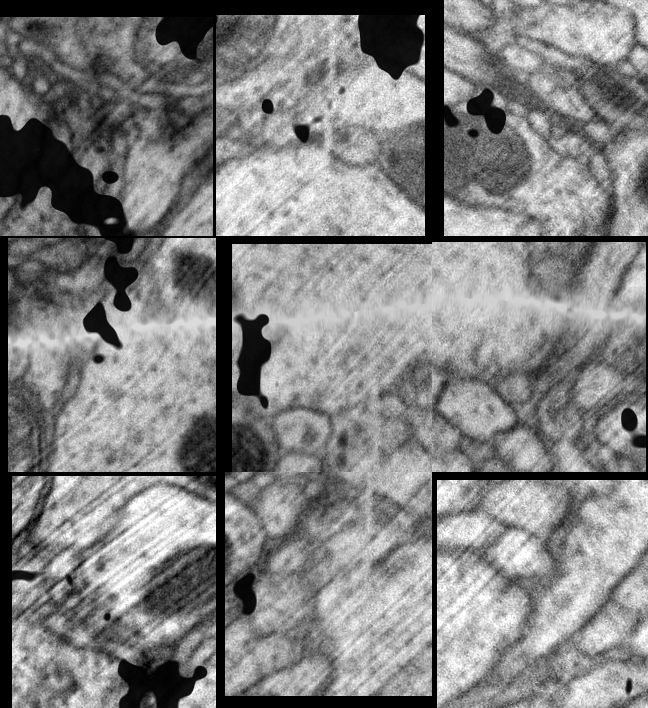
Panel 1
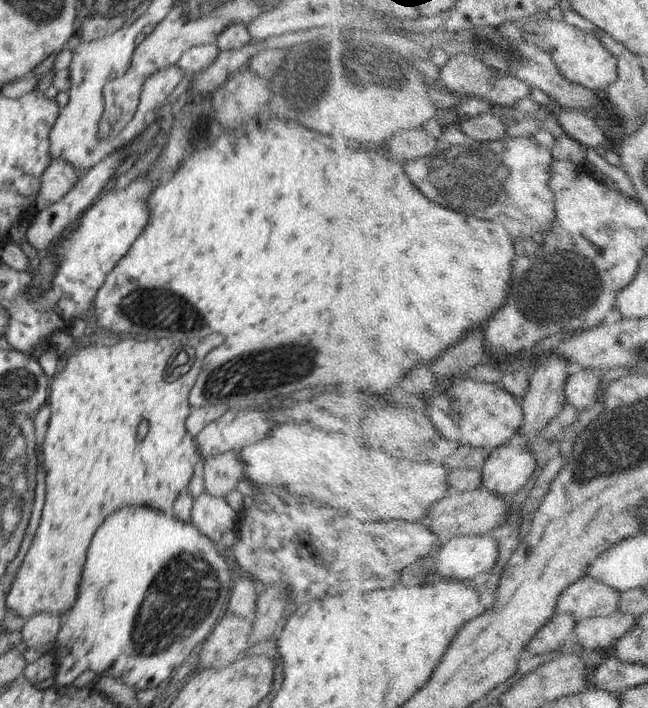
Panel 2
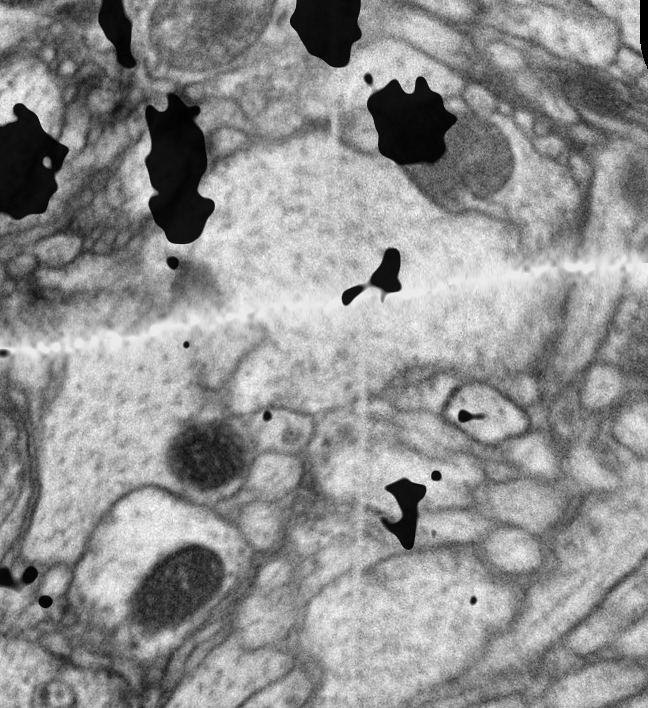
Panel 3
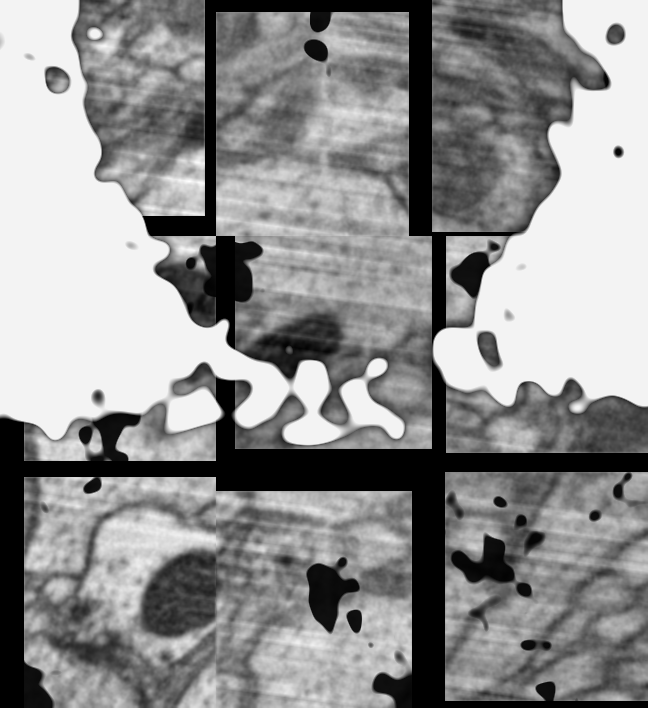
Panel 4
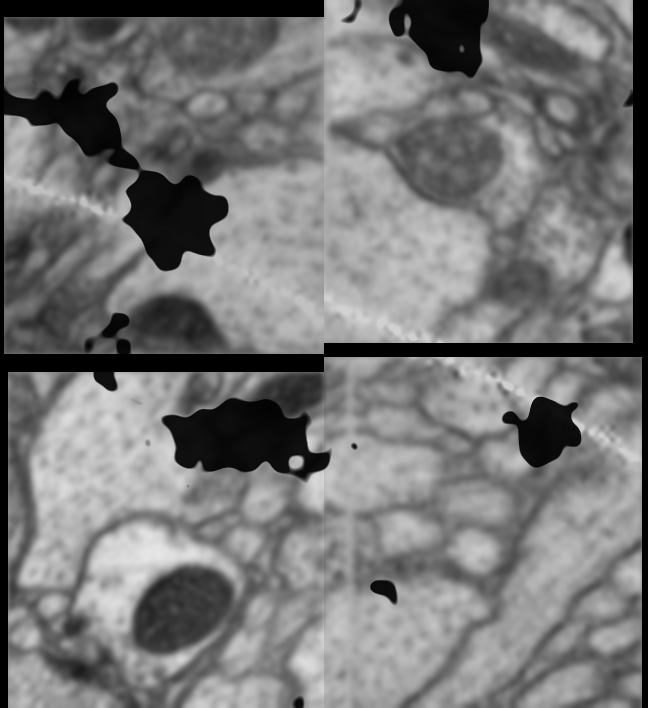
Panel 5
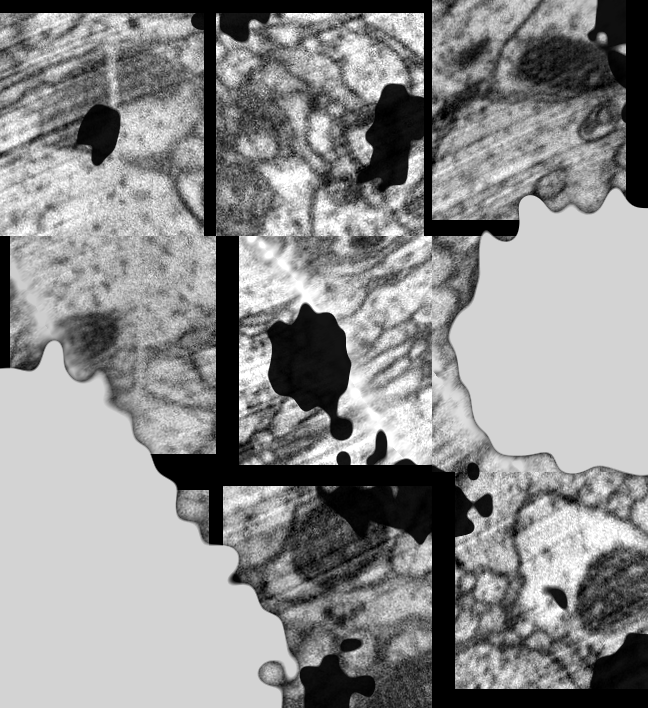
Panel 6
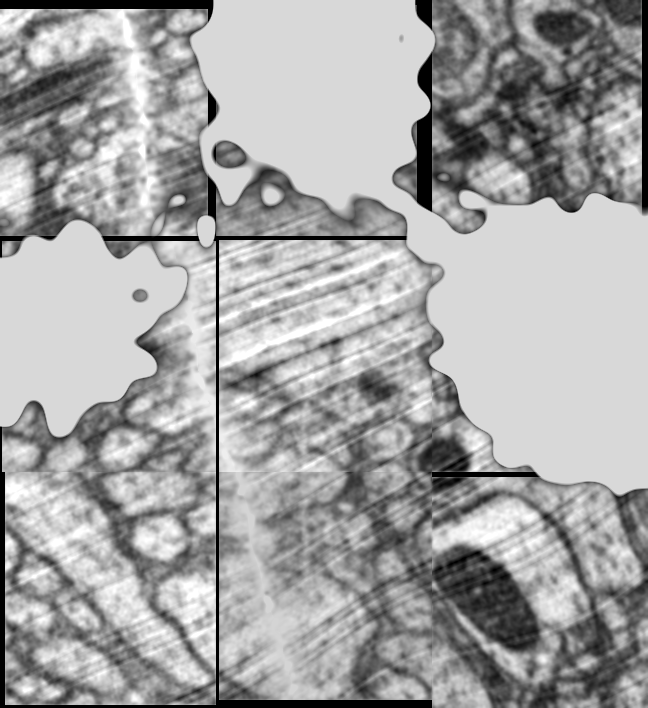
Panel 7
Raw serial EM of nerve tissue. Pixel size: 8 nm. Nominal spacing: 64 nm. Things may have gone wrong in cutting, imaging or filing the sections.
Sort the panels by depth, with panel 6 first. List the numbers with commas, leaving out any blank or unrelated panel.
6, 2, 4, 5, 7, 3, 1

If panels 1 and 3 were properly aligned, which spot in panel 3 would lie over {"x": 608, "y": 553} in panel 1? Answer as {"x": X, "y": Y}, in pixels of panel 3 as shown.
{"x": 612, "y": 554}

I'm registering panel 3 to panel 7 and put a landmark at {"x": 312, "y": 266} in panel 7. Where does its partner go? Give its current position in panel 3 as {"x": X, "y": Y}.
{"x": 344, "y": 259}

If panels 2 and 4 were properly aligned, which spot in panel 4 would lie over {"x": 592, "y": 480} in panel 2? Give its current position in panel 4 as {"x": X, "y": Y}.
{"x": 599, "y": 477}

